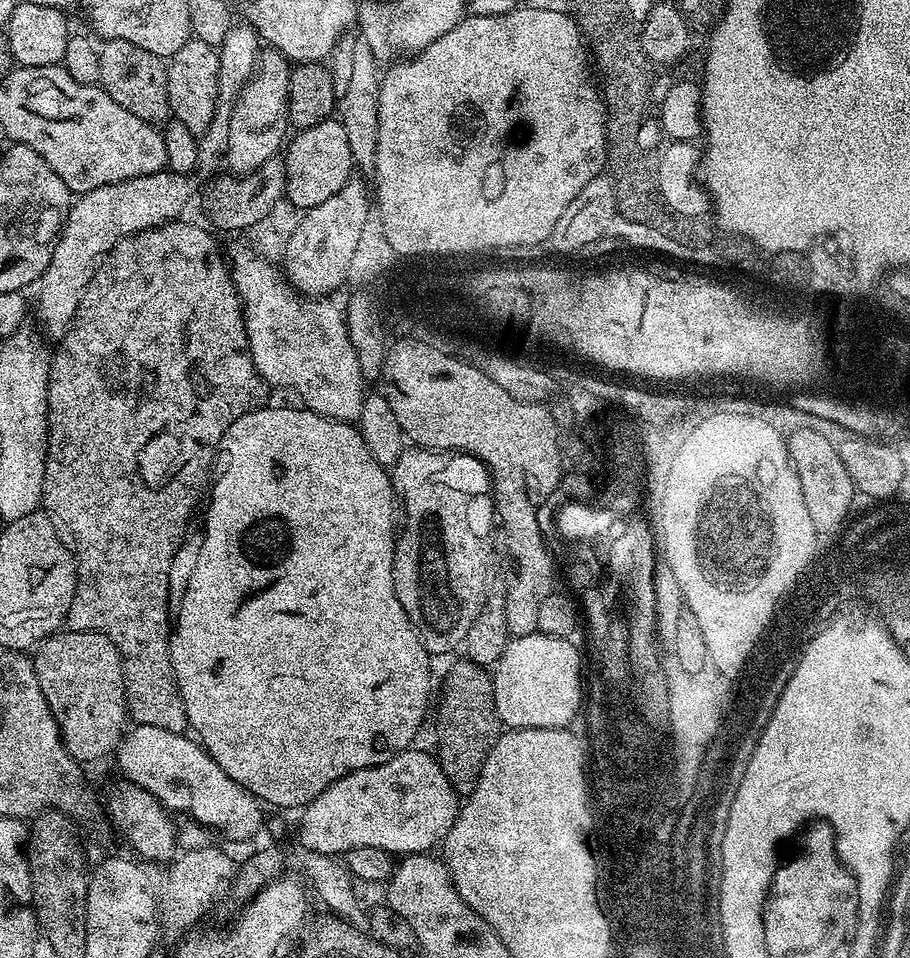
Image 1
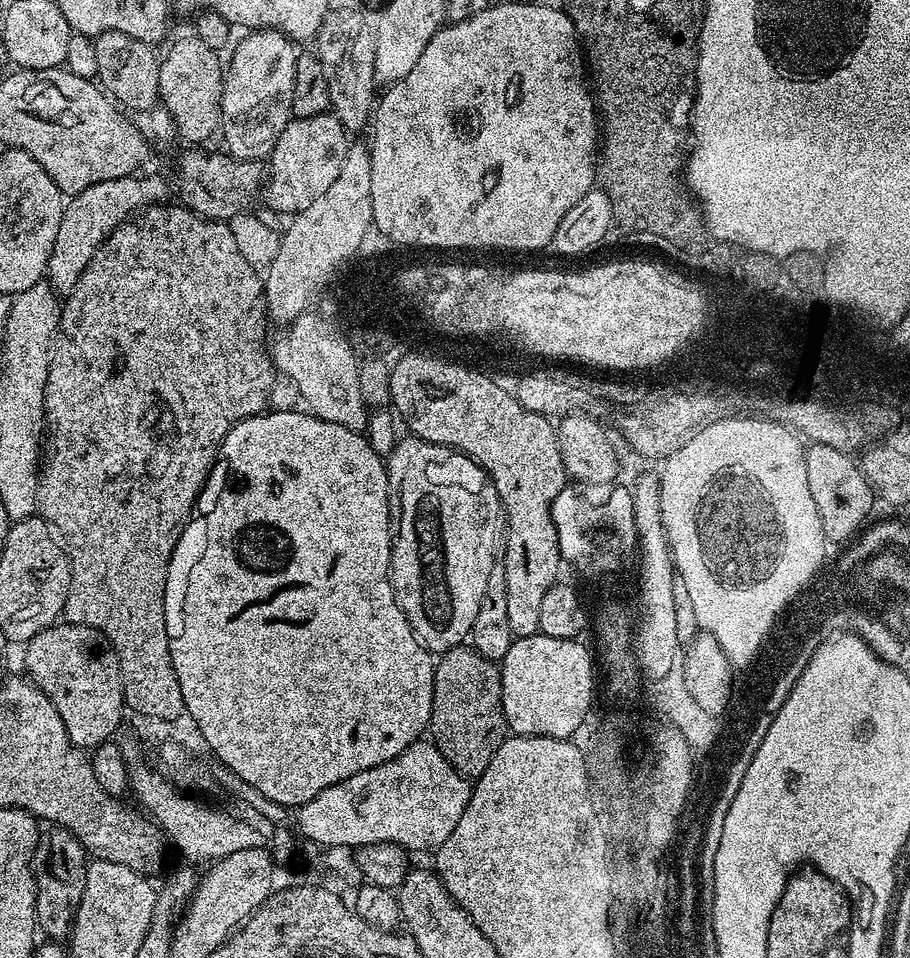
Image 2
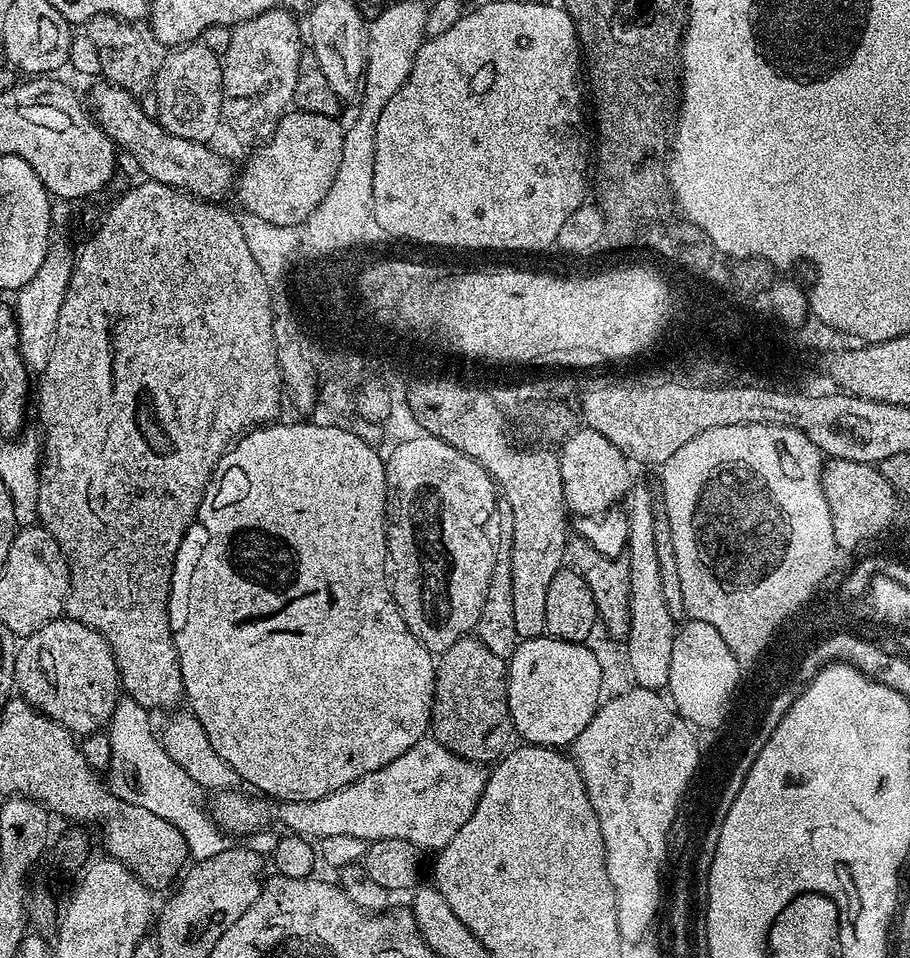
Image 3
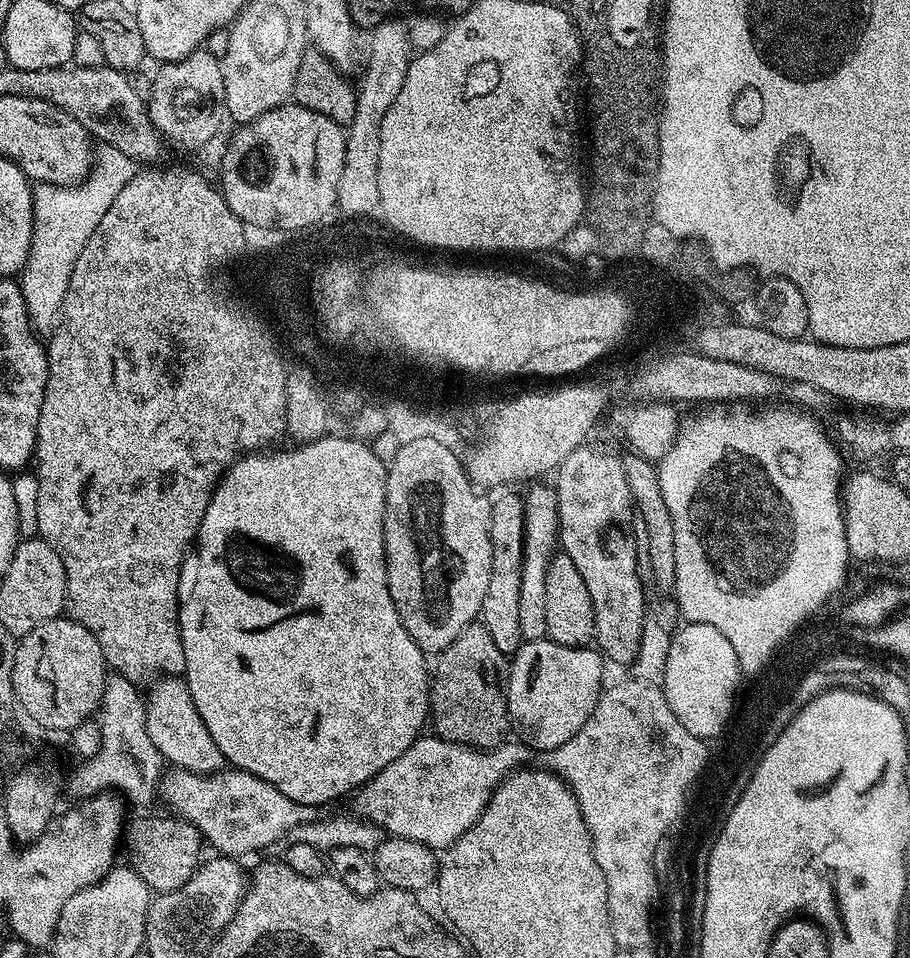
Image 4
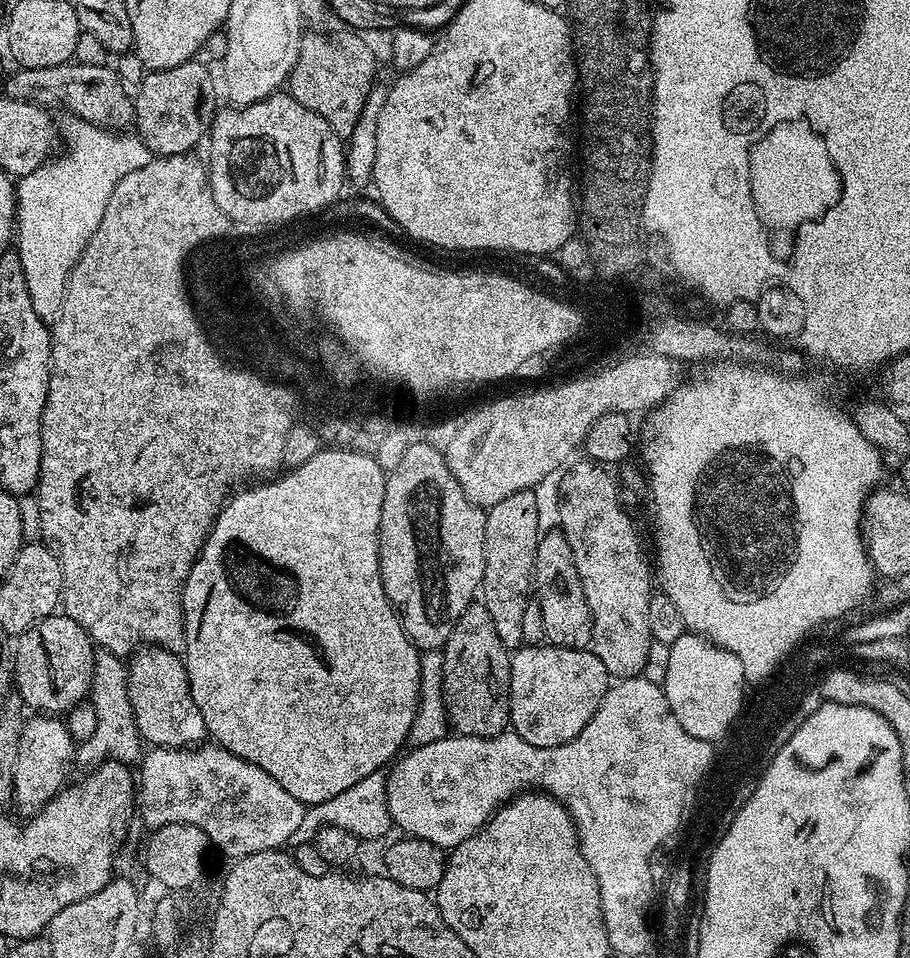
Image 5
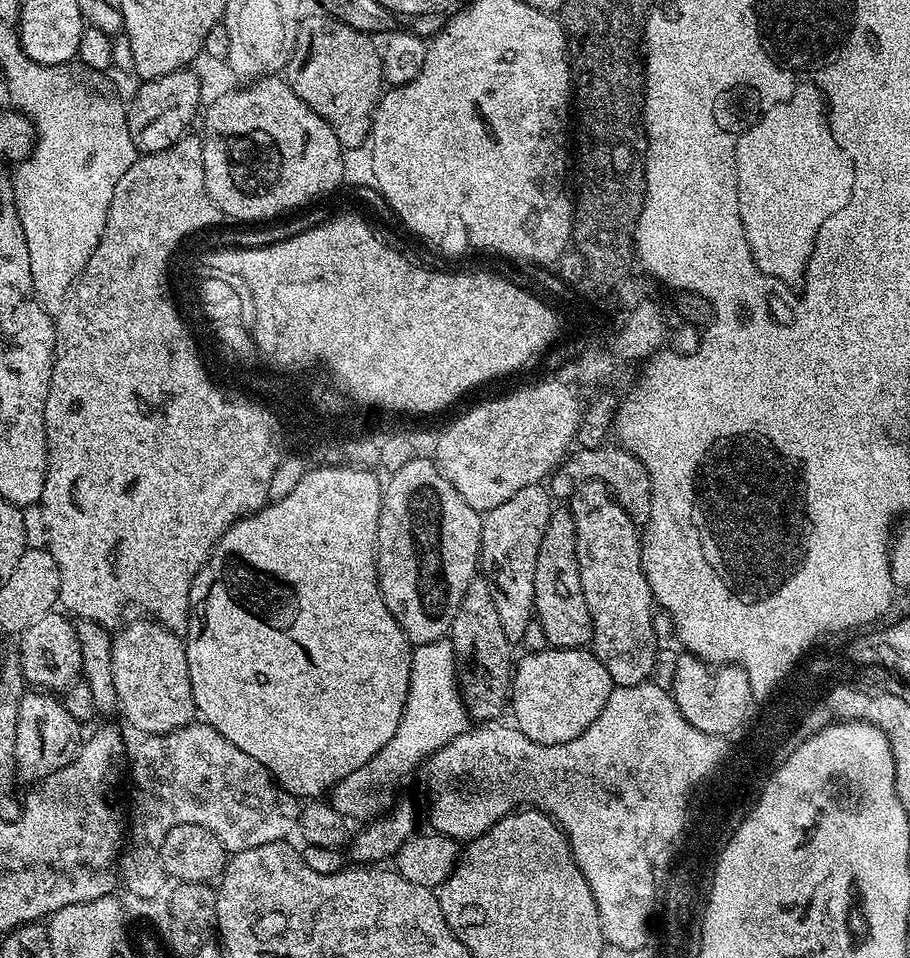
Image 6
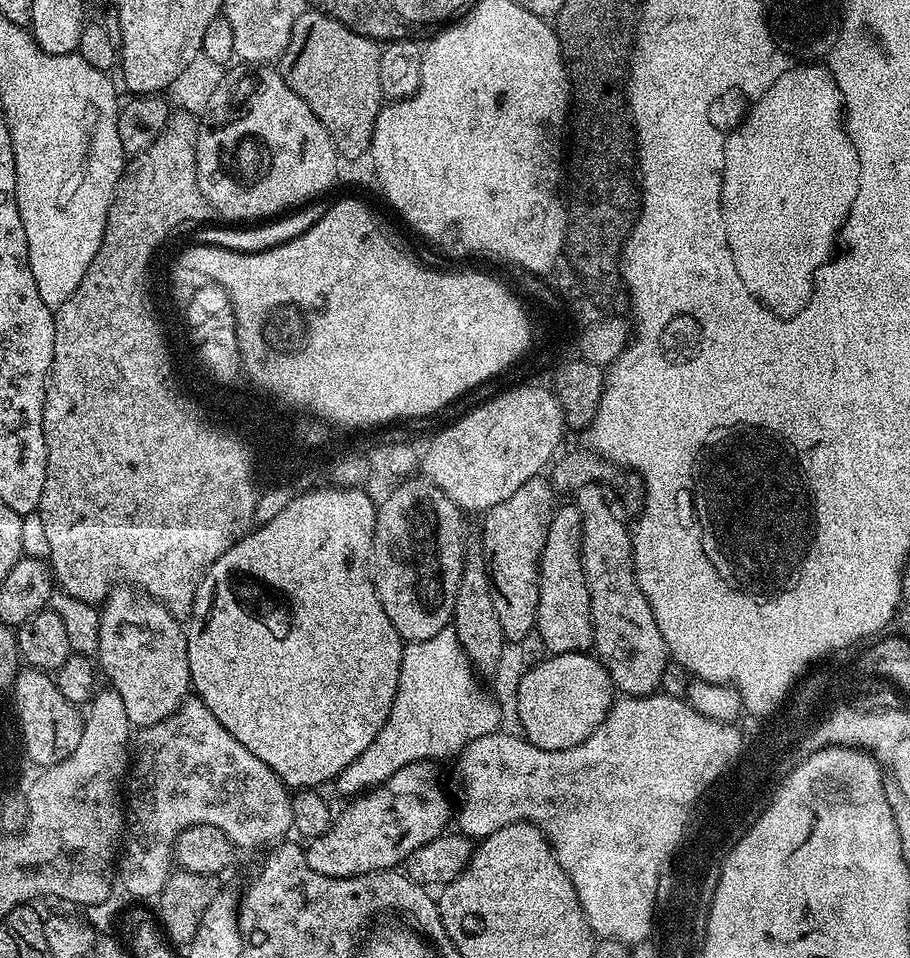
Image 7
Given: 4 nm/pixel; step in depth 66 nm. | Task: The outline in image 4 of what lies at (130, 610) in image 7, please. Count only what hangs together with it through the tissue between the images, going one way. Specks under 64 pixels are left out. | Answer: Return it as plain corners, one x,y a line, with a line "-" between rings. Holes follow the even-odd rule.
164,676
157,679
149,690
145,697
147,736
165,761
192,773
221,771
226,764
225,758
206,729
202,716
198,714
187,684
177,677

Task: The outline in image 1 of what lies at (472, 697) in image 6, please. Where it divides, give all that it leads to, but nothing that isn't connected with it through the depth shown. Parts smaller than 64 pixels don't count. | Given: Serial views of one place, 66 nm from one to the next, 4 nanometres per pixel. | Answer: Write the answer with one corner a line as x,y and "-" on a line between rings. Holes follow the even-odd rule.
467,658
460,661
444,676
444,689
440,692
440,713
436,716
436,748
434,755
440,761
442,770
450,782
452,789
458,794
467,794
474,790
476,779
480,777
482,766
500,736
502,725
498,718
498,710
494,706
494,686
489,669
478,666

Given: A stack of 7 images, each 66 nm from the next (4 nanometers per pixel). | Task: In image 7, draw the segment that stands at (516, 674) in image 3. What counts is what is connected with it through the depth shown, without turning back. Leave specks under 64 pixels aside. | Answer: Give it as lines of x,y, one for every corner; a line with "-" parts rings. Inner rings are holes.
557,652
541,664
531,665
517,682
519,731
525,740
542,750
566,750
578,746
606,718
614,703
610,674
595,655
588,652

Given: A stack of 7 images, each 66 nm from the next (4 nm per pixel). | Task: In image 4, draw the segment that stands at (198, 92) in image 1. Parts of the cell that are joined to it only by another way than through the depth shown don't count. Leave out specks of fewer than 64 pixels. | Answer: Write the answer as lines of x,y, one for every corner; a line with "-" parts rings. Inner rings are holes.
197,50
185,60
168,62
161,68
152,93
146,96
150,122
171,147
173,144
192,152
210,143
220,128
220,114
225,107
221,61
207,50

